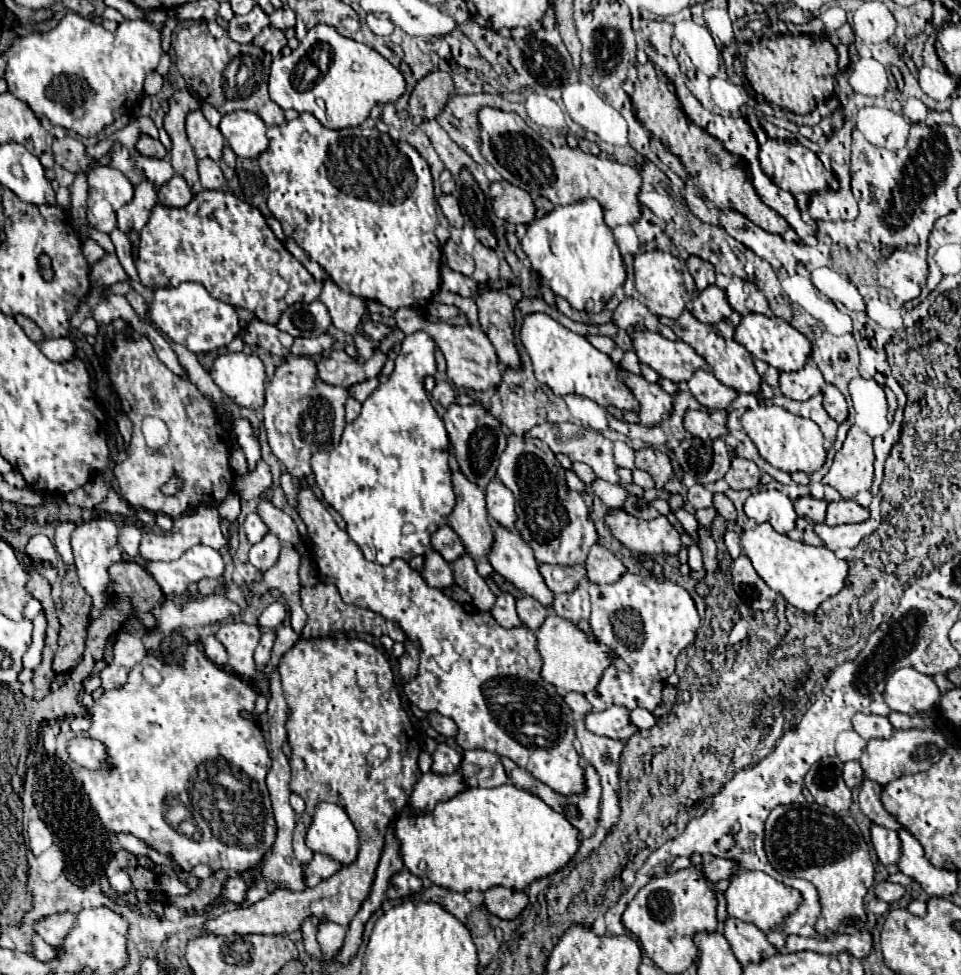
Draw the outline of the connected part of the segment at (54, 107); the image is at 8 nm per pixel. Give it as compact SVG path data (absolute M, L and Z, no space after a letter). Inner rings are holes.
M164 10L144 12L140 20L122 22L116 32L108 32L102 24L92 22L76 12L66 12L60 24L46 34L30 34L16 38L14 44L6 50L6 82L8 92L18 100L26 102L38 118L48 118L54 126L64 126L80 136L96 136L104 126L116 122L126 112L138 104L144 94L144 78L148 72L156 70L162 50L162 28L166 22Z

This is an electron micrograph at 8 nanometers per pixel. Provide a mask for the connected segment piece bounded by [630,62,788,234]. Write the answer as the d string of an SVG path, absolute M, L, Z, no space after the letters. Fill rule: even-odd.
M648 62L644 66L638 66L636 70L638 70L638 80L634 84L634 94L630 96L632 106L636 110L636 116L642 122L642 126L656 140L660 140L674 156L678 156L682 160L682 164L684 164L688 176L692 178L694 188L698 190L700 198L704 198L706 202L712 202L720 210L734 210L734 212L744 214L748 220L752 220L756 226L760 226L762 230L766 230L770 234L784 234L788 228L788 222L758 198L758 194L752 186L752 180L748 178L746 170L738 164L738 160L732 154L728 154L716 138L712 138L710 134L706 134L694 122L688 120L688 116L680 108L676 94L670 92L666 88L666 84L658 82L654 64ZM708 148L712 148L716 152L718 162L710 160Z

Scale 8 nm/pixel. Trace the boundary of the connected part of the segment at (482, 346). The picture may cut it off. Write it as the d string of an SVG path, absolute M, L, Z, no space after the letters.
M400 308L400 310L396 310L394 320L396 320L396 326L404 334L414 334L416 330L424 330L424 332L428 332L434 338L434 342L438 344L438 348L442 350L442 354L446 358L448 376L450 376L450 380L458 388L488 390L488 388L500 384L502 372L500 372L500 366L498 366L498 356L494 352L494 346L492 346L490 338L480 328L450 326L450 324L444 324L444 322L430 322L430 320L420 318L414 308Z

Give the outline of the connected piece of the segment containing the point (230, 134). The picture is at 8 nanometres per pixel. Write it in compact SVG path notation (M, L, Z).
M248 110L228 112L222 116L220 132L240 158L258 158L268 148L268 126L260 116Z

